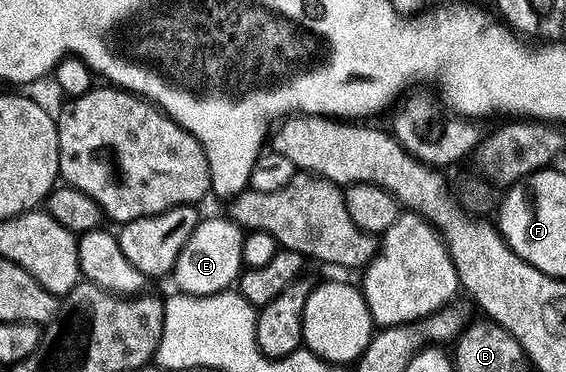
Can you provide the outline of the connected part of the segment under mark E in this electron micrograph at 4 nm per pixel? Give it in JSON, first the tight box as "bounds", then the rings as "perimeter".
{"bounds":[174,217,246,298],"perimeter":[[[205,217],[198,224],[194,236],[190,236],[188,243],[180,249],[180,254],[176,258],[176,268],[174,271],[174,279],[176,278],[177,286],[175,289],[179,293],[188,294],[191,298],[209,298],[215,294],[231,291],[239,283],[240,275],[245,269],[242,248],[244,247],[246,234],[235,222],[229,220],[227,217],[224,218]]]}

